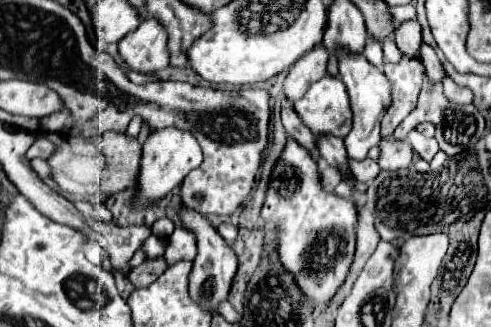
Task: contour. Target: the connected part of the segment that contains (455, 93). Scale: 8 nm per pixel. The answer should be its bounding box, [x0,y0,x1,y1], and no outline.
[443,77,473,103]

